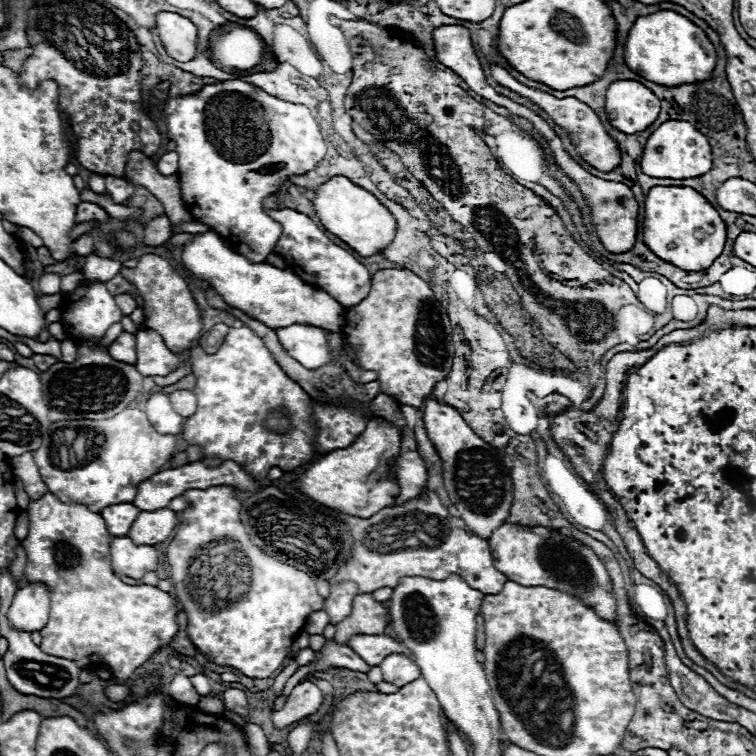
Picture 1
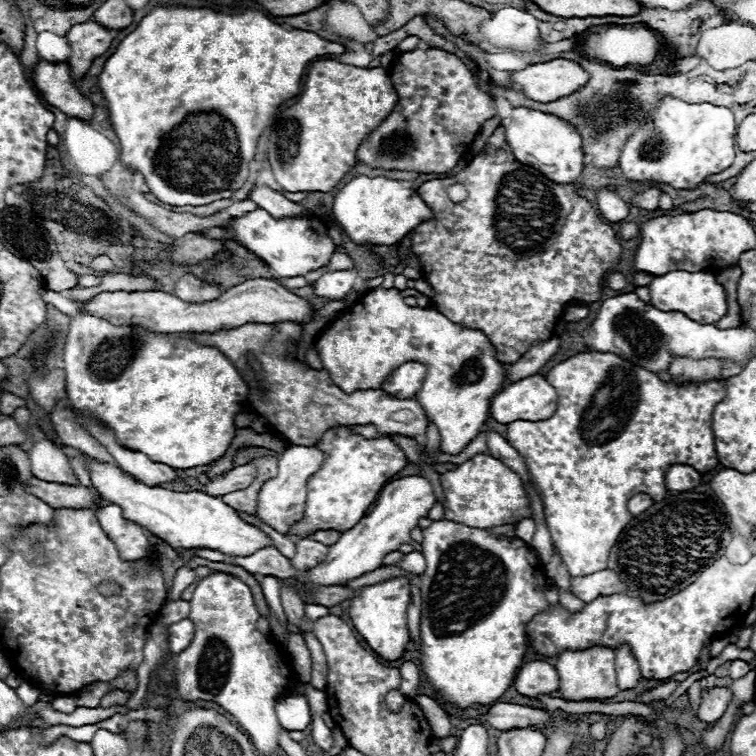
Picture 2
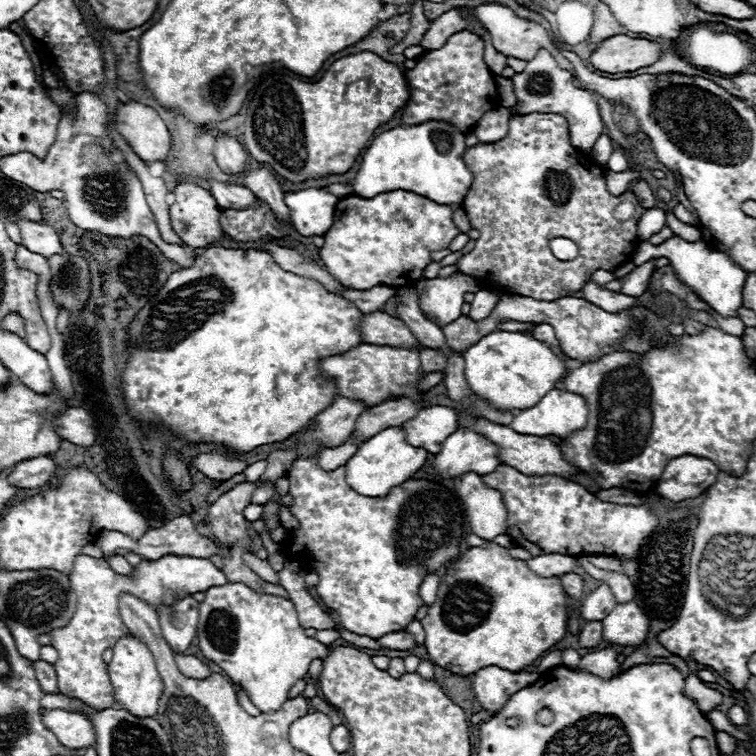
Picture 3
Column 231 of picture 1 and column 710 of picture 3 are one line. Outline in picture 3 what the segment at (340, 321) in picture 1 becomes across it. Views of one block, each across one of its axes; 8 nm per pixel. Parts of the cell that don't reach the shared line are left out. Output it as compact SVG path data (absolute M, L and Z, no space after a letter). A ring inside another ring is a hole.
M672 236L666 242L662 242L660 246L654 246L650 242L640 242L632 254L632 264L640 266L640 264L652 260L652 256L668 258L670 264L674 266L678 278L684 284L688 284L690 290L696 290L696 294L700 294L700 298L704 298L704 302L708 302L716 312L720 312L724 316L738 316L738 308L742 306L742 288L748 278L748 272L742 270L732 260L730 254L708 248L708 244L702 238L698 242L686 242L678 236Z

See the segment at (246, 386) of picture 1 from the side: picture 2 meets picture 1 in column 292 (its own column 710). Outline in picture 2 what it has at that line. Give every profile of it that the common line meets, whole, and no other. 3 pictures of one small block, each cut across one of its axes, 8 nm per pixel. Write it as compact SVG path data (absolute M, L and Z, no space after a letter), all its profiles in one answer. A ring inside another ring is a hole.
M582 352L556 364L546 378L558 394L556 412L538 422L510 422L506 440L522 456L532 476L532 484L544 504L552 542L558 548L568 574L594 574L596 570L606 568L610 548L616 544L620 532L630 524L632 516L626 504L634 494L646 492L654 502L660 502L660 498L666 496L664 476L668 466L688 464L700 472L718 466L712 410L720 400L724 400L726 382L708 380L702 384L676 386L674 382L662 382L656 374L640 370L640 366L632 366L614 354L596 352Z

